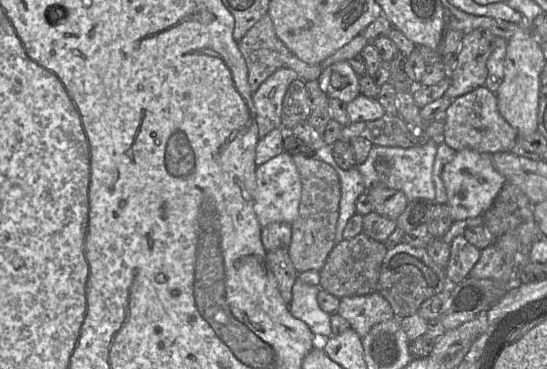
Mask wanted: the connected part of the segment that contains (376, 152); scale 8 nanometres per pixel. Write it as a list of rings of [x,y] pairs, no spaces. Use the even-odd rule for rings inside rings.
[[[429,140],[424,145],[411,148],[373,145],[367,159],[363,163],[357,164],[356,167],[363,177],[366,190],[369,190],[375,184],[384,183],[391,189],[404,192],[408,202],[414,199],[424,199],[436,203],[432,172],[437,149],[438,142],[435,140]],[[377,159],[387,160],[390,166],[388,177],[381,181],[375,169],[375,162]]]

